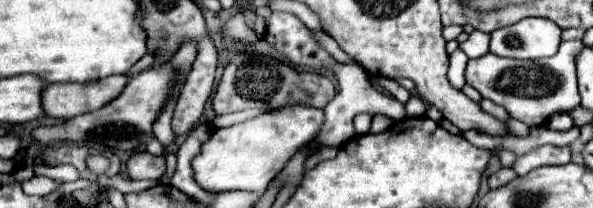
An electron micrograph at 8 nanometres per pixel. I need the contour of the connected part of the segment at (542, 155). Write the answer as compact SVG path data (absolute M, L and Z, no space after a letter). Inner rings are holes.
M542 146L542 148L536 148L524 156L518 156L516 164L514 164L514 170L518 176L524 176L528 174L530 170L538 168L538 166L546 166L546 164L568 164L570 162L570 156L572 156L572 150L570 146Z

